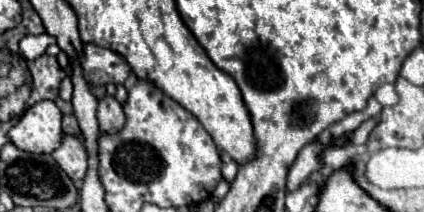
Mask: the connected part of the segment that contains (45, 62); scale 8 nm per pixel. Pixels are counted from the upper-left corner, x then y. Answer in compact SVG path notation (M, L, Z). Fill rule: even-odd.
M42 54L36 60L28 60L28 70L32 72L32 94L34 102L40 100L56 100L60 82L66 76L64 70L58 66L54 56ZM50 84L50 86L48 86Z

